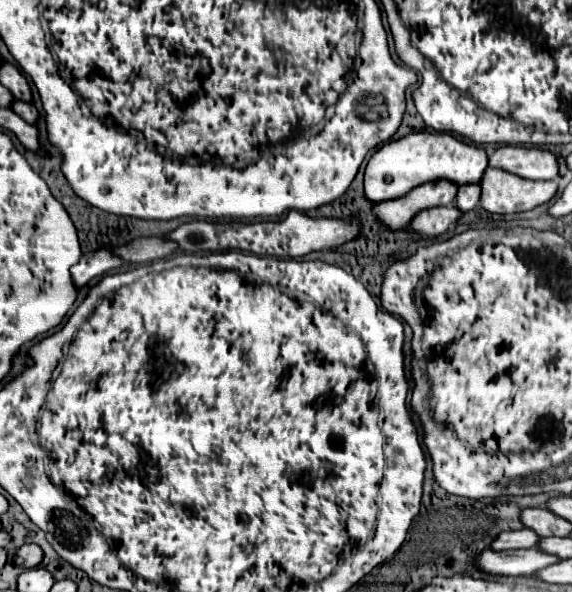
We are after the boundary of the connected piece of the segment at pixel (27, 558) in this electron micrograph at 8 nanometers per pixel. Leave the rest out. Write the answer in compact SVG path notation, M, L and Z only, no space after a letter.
M27 543L13 555L13 565L21 569L33 569L41 563L41 559L43 559L43 551L37 545Z

